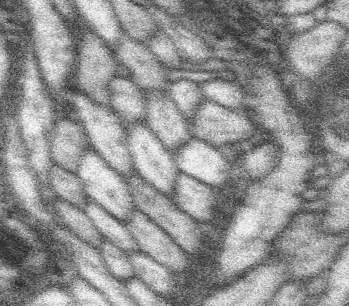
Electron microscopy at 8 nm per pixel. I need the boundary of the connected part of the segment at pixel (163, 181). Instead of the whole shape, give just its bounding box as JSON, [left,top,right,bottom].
[125,121,180,201]

